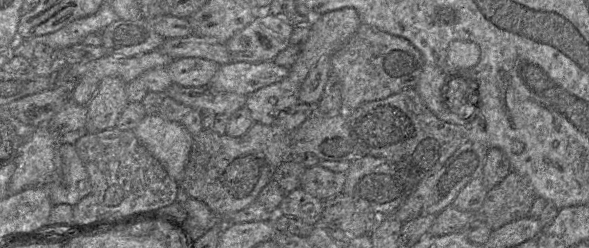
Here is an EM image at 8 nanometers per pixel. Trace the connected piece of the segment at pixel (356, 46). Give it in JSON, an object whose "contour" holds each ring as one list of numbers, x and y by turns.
{"contour":[[361,24,353,36,331,55,331,67,331,73,340,79,342,85,343,109,353,111,364,103,414,88,422,71,423,57,407,39]]}

